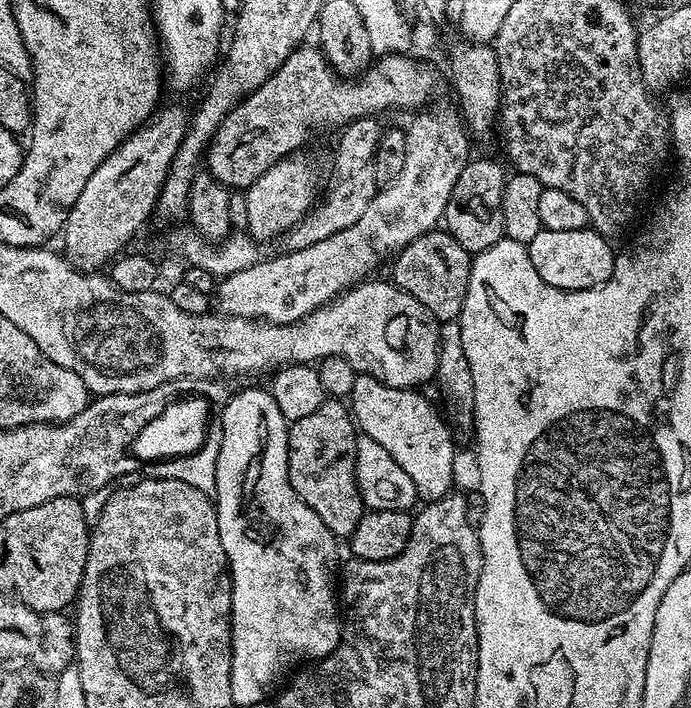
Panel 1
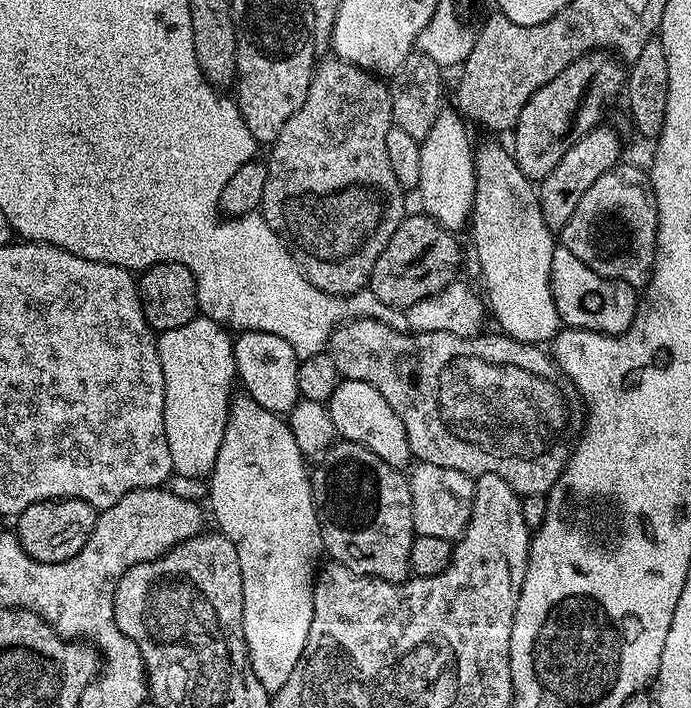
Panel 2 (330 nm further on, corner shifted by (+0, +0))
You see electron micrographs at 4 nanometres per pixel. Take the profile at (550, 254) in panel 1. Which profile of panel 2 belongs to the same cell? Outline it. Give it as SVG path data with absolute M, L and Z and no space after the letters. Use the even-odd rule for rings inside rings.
M557 246L550 262L550 290L561 321L569 328L605 332L618 336L632 324L638 303L637 289L621 280L608 280L590 266L578 262L570 250Z

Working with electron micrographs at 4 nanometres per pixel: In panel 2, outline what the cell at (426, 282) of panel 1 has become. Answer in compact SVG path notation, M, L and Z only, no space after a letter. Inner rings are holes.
M427 214L405 215L404 221L394 230L386 250L378 254L370 281L370 290L386 306L408 309L424 298L437 295L443 288L455 281L460 268L460 244L453 233Z

